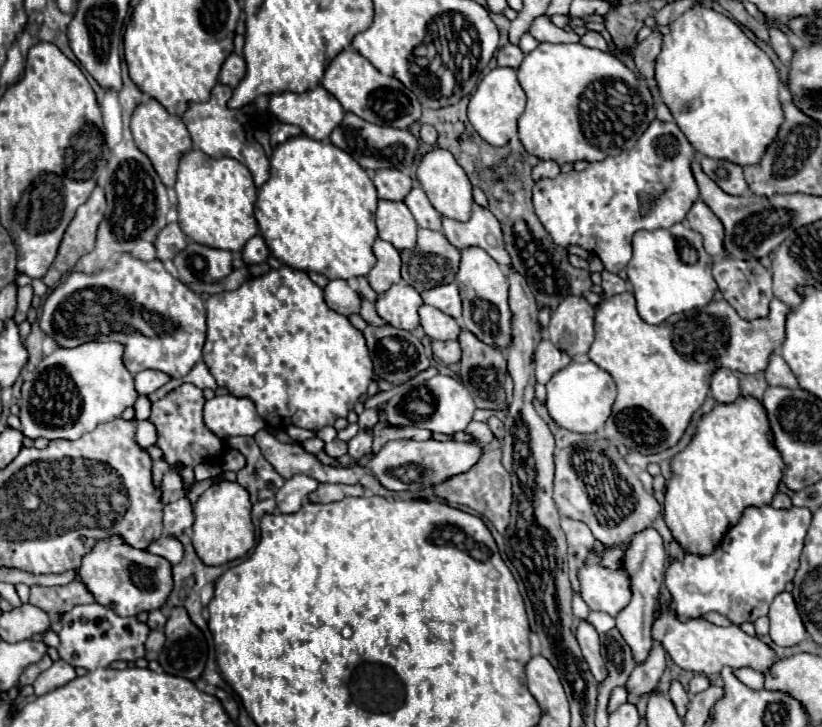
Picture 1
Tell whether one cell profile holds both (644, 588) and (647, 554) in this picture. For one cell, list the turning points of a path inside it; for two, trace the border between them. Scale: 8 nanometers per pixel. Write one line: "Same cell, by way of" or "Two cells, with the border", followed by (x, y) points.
Same cell, by way of (646, 571)

